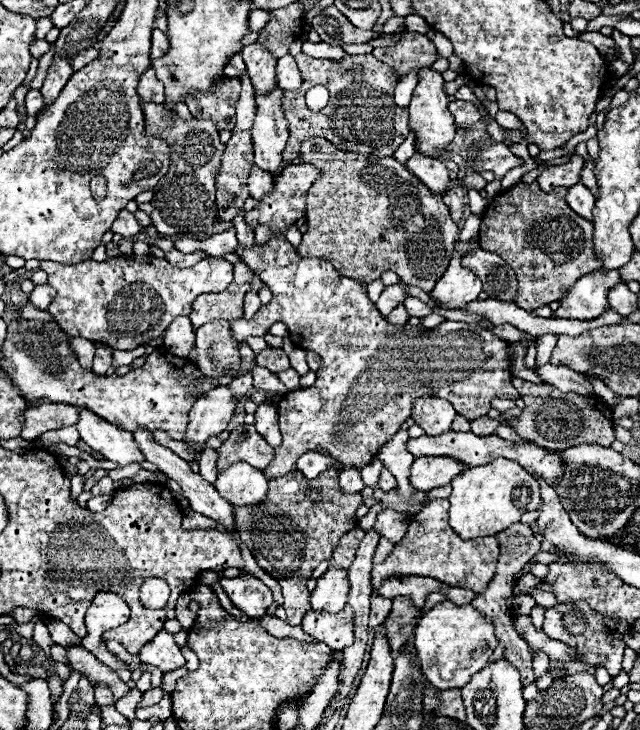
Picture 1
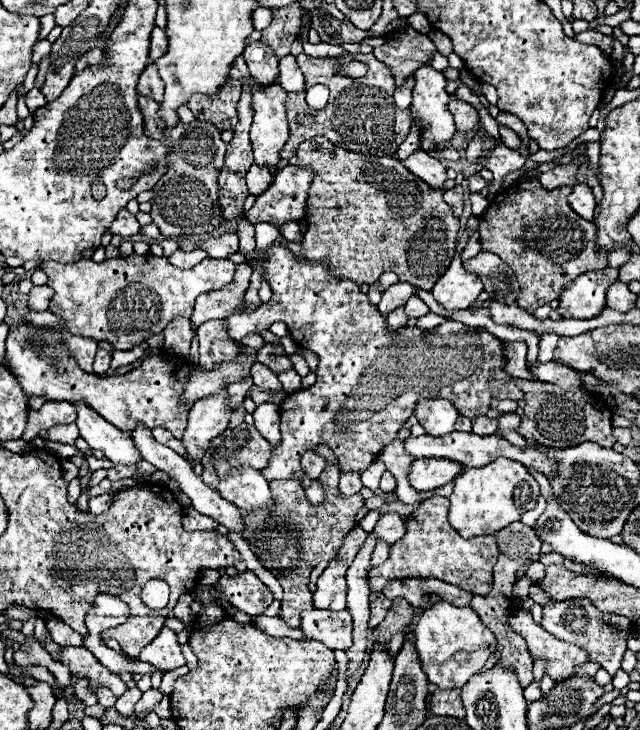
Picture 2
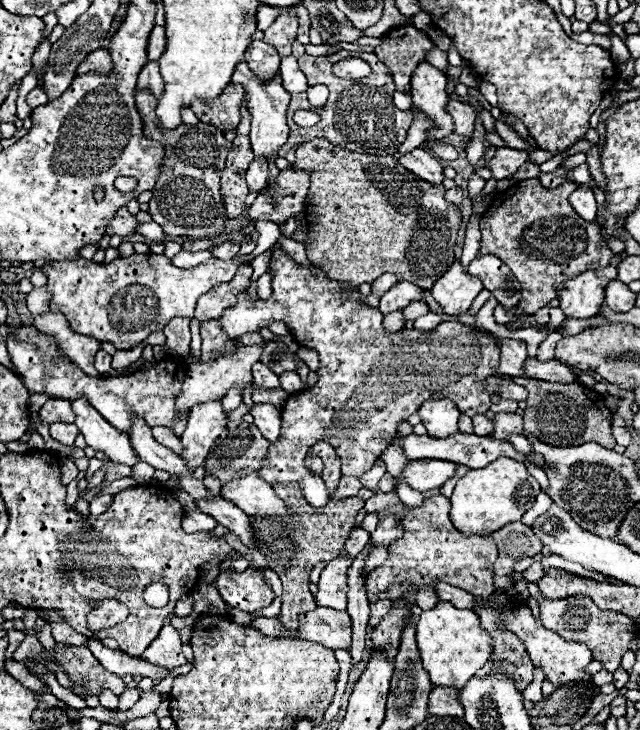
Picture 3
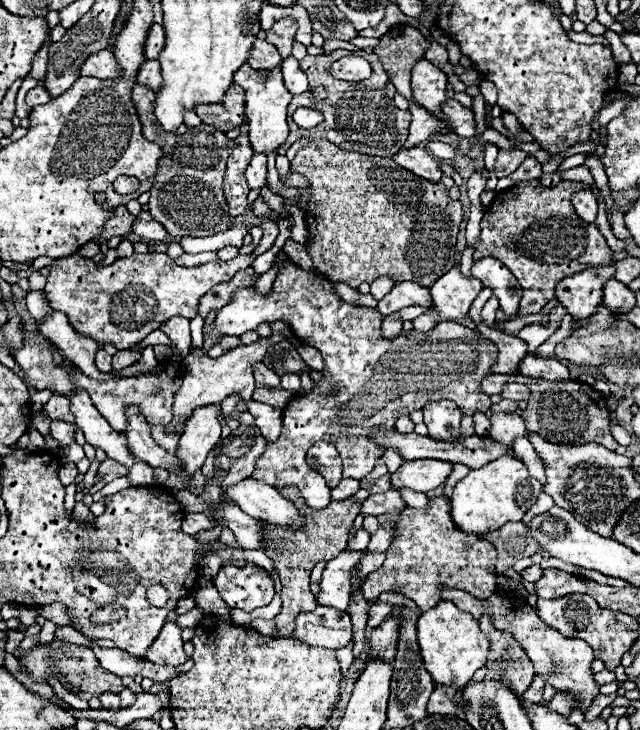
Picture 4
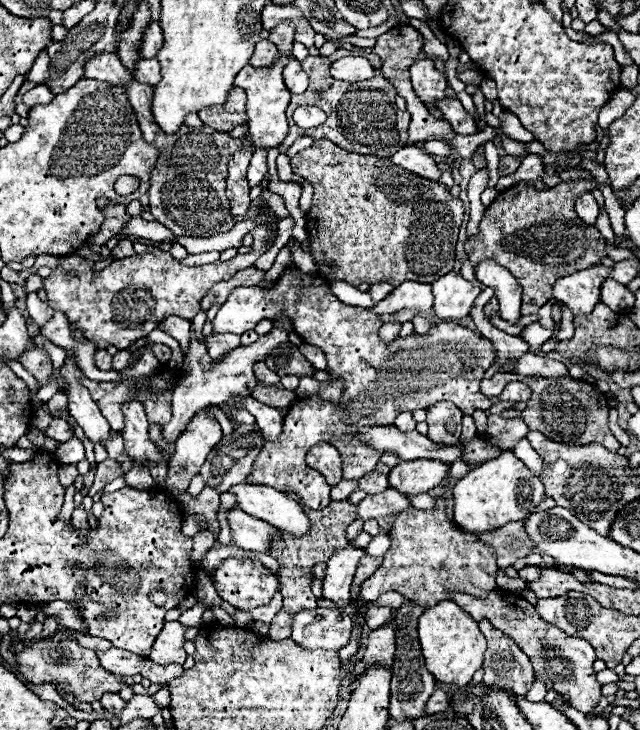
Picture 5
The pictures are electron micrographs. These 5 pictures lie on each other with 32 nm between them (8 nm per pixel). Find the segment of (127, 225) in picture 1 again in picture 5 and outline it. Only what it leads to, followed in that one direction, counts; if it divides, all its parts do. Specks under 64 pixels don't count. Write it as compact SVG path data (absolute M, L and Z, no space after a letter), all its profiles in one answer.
M106 198L100 200L100 208L104 208L104 212L106 212L106 220L104 220L104 224L100 228L100 234L92 236L92 240L90 240L92 244L98 244L98 246L102 246L110 238L118 236L128 226L128 222L132 218L132 216L126 214L126 206L124 204L108 204Z

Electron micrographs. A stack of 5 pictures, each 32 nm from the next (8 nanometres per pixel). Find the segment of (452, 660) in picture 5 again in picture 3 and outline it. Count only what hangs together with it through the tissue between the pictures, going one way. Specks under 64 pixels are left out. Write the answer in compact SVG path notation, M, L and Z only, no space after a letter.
M438 602L432 610L420 614L416 644L432 684L442 688L462 688L492 654L492 636L480 626L480 618L472 610L460 610L450 602Z

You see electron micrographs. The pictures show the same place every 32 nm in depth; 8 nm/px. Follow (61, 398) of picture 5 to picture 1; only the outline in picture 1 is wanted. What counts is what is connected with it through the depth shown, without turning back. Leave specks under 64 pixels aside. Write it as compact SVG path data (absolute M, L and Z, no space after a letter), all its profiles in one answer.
M26 402L26 410L22 412L22 432L24 440L34 440L48 430L66 428L78 422L78 410L68 404L40 404L32 406Z

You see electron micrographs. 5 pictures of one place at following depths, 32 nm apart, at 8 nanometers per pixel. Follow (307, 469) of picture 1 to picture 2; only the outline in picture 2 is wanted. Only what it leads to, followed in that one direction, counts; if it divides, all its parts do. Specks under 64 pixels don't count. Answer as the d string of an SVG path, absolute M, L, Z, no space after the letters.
M308 450L302 460L300 460L302 470L310 476L310 478L318 478L318 474L326 468L326 458L322 458L320 454L316 454L314 450Z

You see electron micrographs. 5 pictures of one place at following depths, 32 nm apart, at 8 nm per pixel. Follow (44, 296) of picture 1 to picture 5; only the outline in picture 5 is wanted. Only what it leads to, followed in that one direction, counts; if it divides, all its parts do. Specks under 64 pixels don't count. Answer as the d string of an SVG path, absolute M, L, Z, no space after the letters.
M36 292L28 294L26 304L28 304L30 318L34 320L34 324L36 324L36 326L46 324L46 322L52 318L52 314L54 314L54 310L52 310L52 308L50 308L46 302L42 302L42 300L38 298L38 294L36 294Z

